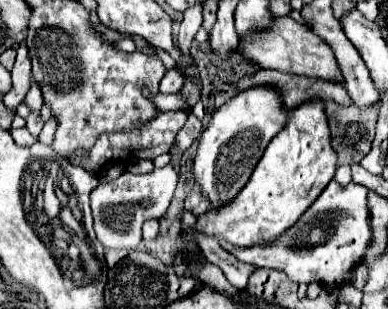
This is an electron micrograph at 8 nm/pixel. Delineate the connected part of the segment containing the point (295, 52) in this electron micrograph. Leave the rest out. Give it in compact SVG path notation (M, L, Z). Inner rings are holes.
M274 16L272 24L266 30L248 32L246 36L242 36L236 48L236 54L246 58L248 62L258 64L260 68L274 68L280 72L304 74L304 76L314 76L314 78L324 78L324 80L342 80L332 48L324 40L320 40L316 34L312 34L310 28L304 30L301 23L289 16Z

